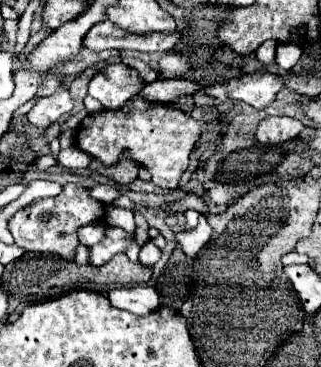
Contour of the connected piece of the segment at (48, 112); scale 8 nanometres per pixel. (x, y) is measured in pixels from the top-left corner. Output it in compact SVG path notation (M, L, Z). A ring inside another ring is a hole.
M64 89L54 95L42 97L28 113L28 121L38 127L48 127L50 123L58 121L66 113L68 113L68 91Z

